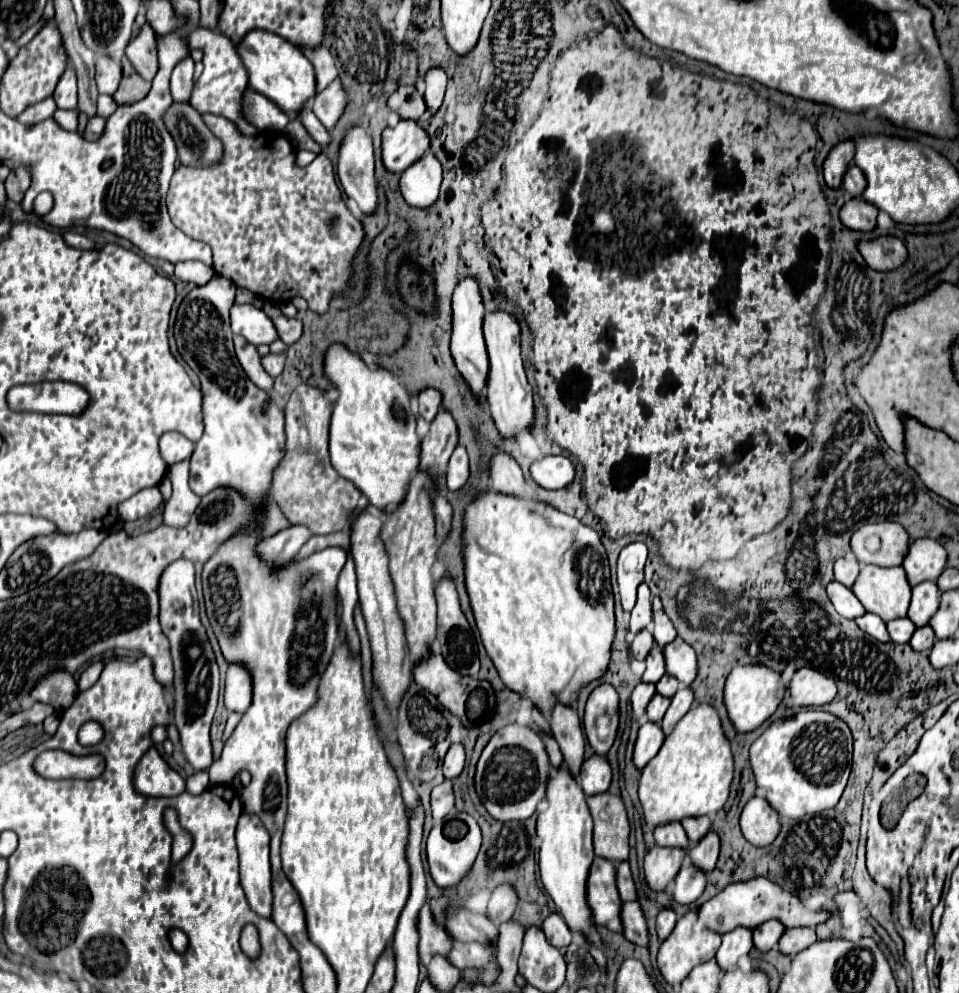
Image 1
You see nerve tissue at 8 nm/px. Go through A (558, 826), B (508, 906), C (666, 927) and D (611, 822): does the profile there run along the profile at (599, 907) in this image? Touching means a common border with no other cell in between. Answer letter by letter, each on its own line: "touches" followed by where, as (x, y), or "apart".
A: touches (585, 891)
B: apart
C: apart
D: touches (605, 858)

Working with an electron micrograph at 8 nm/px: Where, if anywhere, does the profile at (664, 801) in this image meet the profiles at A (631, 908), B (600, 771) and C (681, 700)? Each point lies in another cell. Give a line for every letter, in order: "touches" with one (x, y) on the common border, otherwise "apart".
A: apart
B: apart
C: touches (680, 719)

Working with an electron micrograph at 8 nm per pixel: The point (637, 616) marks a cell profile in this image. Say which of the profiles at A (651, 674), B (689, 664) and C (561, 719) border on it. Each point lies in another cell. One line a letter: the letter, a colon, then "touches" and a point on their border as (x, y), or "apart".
A: apart
B: apart
C: apart

